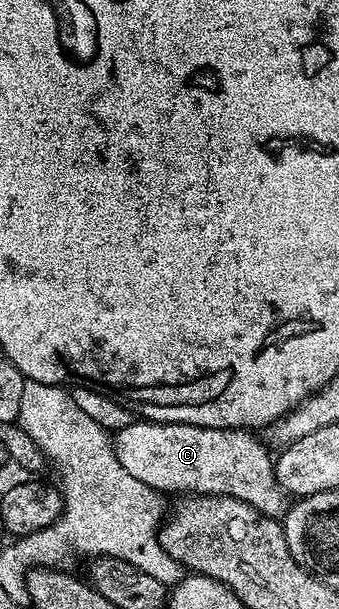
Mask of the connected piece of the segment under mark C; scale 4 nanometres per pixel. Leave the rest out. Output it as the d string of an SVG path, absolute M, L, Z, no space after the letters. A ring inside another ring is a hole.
M136 419L128 427L117 430L112 440L116 459L120 459L124 471L163 495L230 496L256 507L256 511L266 513L269 517L278 517L284 509L284 494L274 474L275 458L272 453L270 457L265 449L267 446L254 437L257 436L245 429L213 429L180 423L165 425L159 421Z

